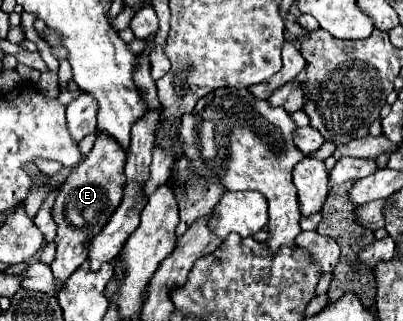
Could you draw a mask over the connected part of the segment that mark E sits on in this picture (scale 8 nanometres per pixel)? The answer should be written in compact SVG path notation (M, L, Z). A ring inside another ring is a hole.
M98 132L94 148L90 154L70 172L66 182L60 188L60 194L52 206L52 218L58 224L56 234L56 258L50 264L52 272L60 282L66 282L66 278L88 258L88 242L104 228L104 224L110 220L112 212L122 200L122 188L124 188L124 160L126 152L120 146L120 142L112 140L112 136Z

